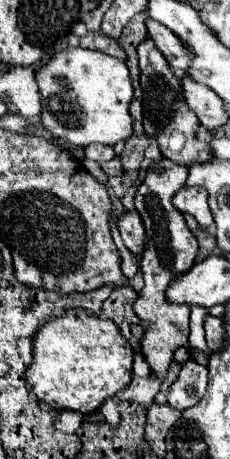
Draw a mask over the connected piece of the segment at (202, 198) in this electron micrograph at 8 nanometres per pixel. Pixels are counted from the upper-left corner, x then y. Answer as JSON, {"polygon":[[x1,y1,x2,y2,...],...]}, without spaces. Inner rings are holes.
{"polygon":[[183,187,177,191,177,195,173,197,173,205,183,211,183,213,191,213,197,223,207,229,209,225,213,225,213,217,211,217,211,209,207,203,207,191,203,187]]}

